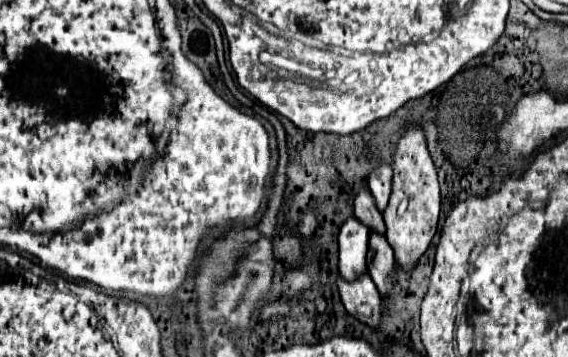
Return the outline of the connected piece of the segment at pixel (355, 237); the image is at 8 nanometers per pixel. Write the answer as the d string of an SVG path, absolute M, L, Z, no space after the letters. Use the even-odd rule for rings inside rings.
M350 216L338 234L340 246L340 276L344 280L354 280L358 274L366 272L366 252L368 252L368 228Z

